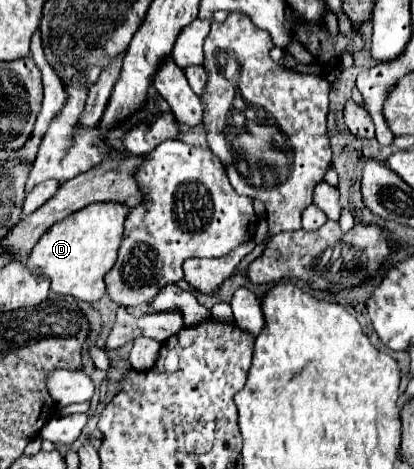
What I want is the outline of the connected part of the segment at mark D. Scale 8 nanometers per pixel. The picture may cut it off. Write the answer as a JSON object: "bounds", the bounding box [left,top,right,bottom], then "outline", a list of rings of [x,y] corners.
{"bounds":[27,202,129,302],"outline":[[[93,202],[73,212],[39,238],[27,258],[27,268],[35,274],[49,276],[51,292],[55,294],[71,294],[87,302],[99,300],[107,292],[105,274],[117,260],[127,214],[129,206],[119,202]]]}

